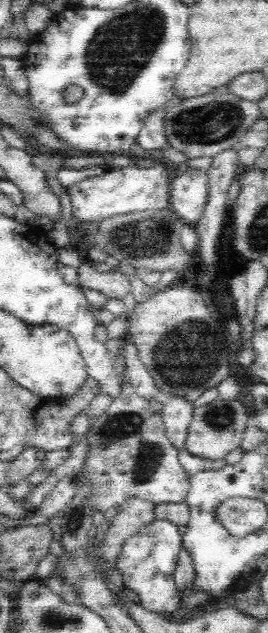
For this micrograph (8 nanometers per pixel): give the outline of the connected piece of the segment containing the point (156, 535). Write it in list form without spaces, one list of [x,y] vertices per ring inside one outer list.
[[[157,518],[124,540],[114,568],[123,576],[125,586],[137,593],[138,604],[148,612],[170,617],[180,608],[181,599],[174,578],[181,550],[182,536],[177,526]]]

